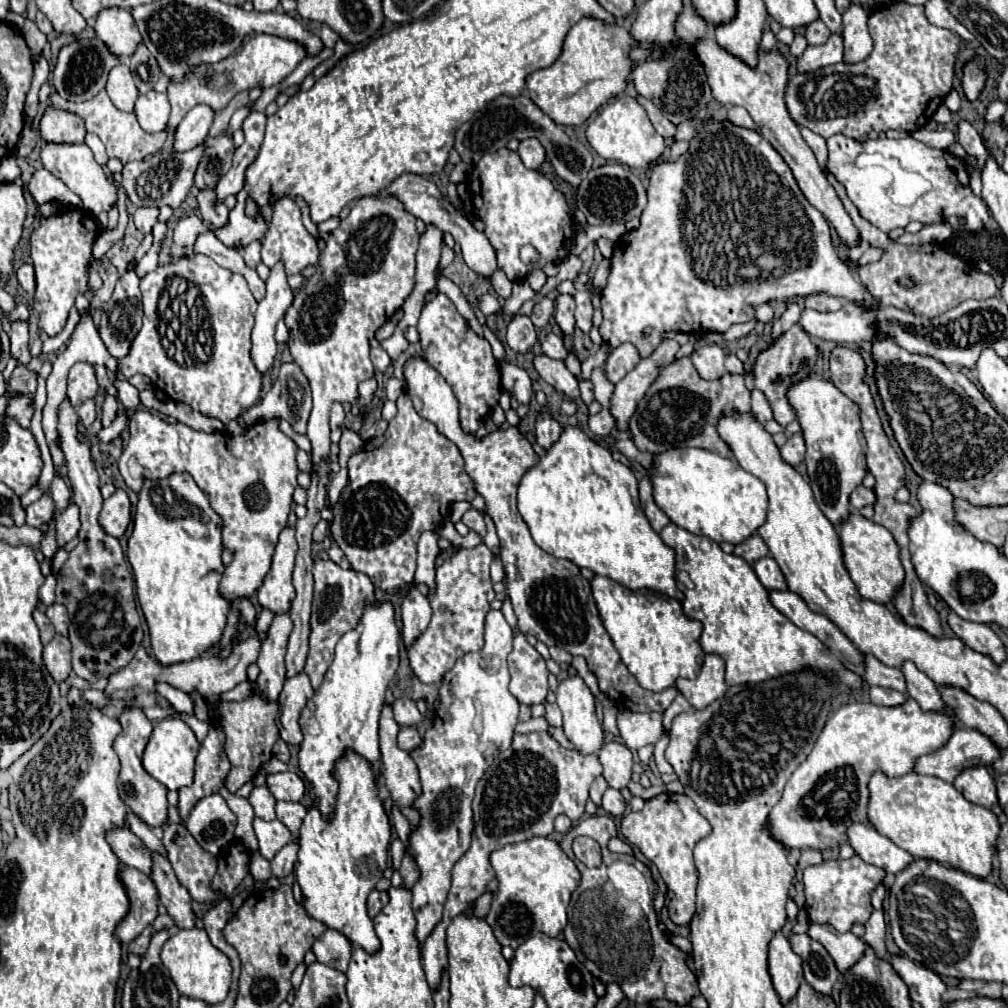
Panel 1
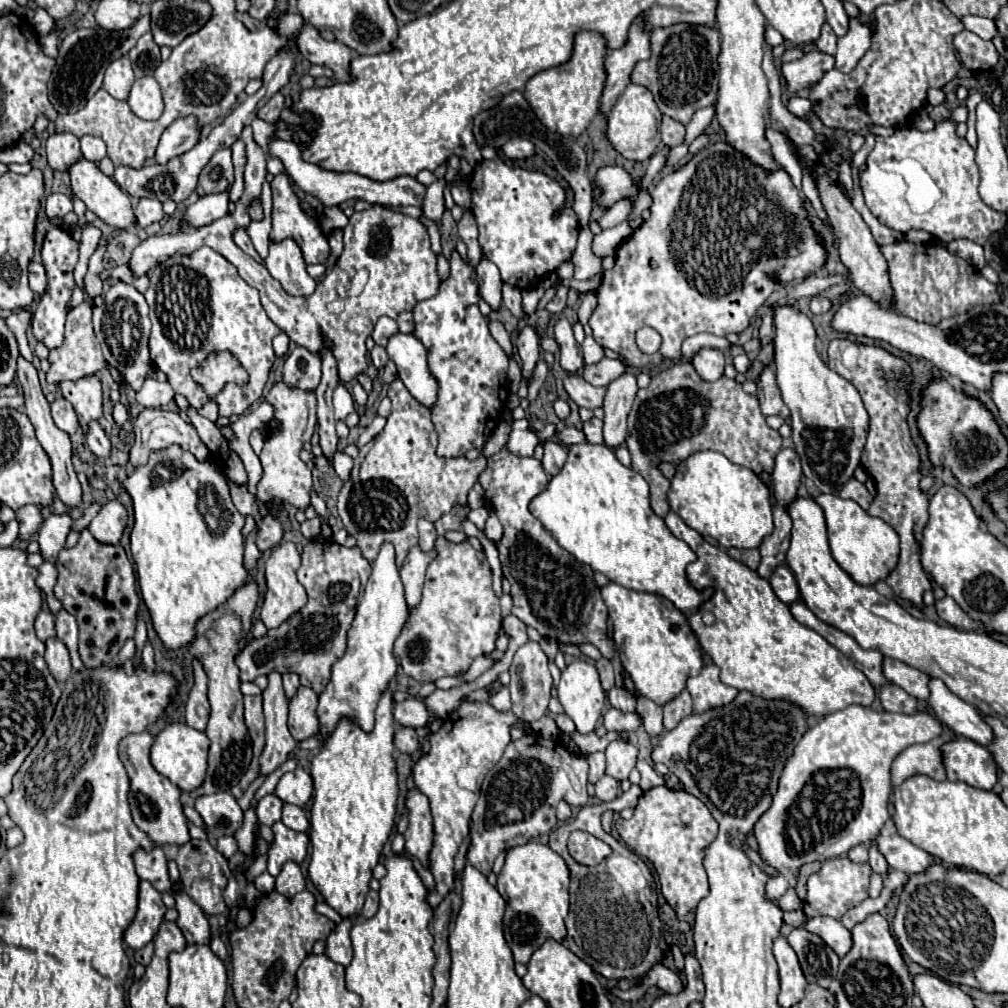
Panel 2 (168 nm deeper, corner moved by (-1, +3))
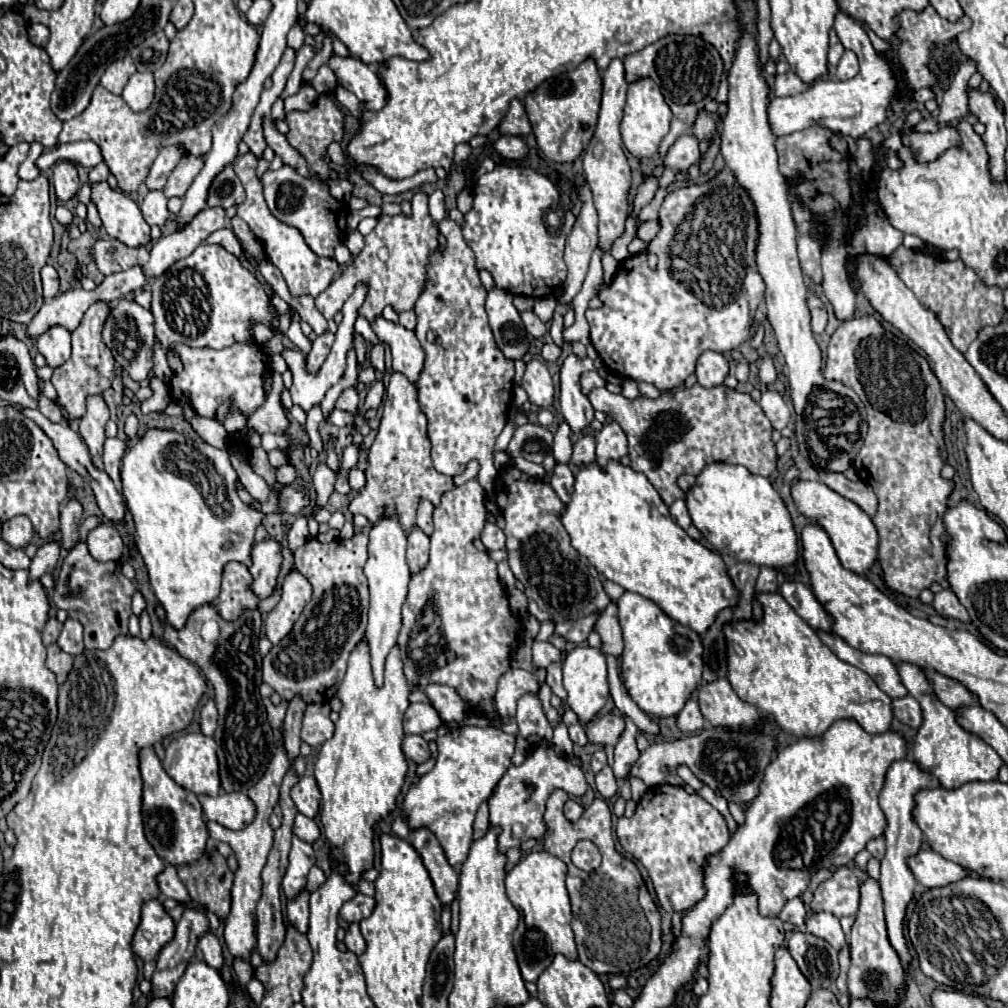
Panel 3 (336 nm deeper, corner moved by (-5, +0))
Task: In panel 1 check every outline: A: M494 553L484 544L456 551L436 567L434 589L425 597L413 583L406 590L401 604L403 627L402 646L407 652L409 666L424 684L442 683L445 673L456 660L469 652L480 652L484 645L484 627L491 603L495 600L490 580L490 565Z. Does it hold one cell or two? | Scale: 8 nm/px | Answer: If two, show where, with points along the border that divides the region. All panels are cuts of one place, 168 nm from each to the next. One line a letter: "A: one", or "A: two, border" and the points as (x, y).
A: two, border (426, 597), (431, 608), (428, 623), (424, 630), (404, 648)

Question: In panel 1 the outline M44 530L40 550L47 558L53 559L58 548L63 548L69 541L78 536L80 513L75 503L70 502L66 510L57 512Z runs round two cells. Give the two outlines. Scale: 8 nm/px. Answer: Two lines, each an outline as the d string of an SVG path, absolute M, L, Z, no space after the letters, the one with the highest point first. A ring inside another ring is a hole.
M70 502L66 510L54 515L54 539L58 548L63 548L78 536L80 530L80 513L75 503Z
M51 519L47 527L44 528L44 538L40 542L40 550L47 557L53 559L53 555L58 550L56 540L54 539L54 519Z

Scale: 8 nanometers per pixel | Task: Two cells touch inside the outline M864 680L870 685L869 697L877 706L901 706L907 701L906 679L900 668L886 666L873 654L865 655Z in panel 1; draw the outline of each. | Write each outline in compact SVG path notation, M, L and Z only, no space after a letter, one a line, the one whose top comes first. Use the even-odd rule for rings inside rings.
M873 654L865 655L864 680L870 686L881 686L906 694L906 679L900 668L886 666Z
M870 686L869 697L872 704L894 707L904 704L907 701L908 695L897 690L881 688L881 686Z

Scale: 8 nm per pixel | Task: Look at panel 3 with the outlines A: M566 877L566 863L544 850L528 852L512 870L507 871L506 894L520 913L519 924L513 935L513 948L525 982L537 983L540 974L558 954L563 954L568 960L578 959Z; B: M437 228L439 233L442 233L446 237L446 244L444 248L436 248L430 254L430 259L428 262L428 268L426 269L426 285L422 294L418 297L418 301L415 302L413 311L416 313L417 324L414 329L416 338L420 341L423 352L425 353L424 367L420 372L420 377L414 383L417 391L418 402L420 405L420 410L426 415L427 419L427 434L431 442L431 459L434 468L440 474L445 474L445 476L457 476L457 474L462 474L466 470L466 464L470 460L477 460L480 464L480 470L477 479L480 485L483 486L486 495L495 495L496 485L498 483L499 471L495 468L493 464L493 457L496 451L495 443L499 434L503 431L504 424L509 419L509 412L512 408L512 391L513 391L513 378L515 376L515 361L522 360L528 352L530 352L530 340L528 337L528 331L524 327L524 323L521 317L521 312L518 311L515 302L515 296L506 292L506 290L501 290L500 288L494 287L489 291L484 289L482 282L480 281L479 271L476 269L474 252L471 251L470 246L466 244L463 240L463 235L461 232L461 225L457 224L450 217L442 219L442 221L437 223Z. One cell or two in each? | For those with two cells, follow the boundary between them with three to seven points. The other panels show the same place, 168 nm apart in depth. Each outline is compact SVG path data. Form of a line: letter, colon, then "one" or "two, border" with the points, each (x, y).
A: one
B: two, border (487, 291), (484, 311), (489, 330), (499, 351), (507, 359), (514, 361)

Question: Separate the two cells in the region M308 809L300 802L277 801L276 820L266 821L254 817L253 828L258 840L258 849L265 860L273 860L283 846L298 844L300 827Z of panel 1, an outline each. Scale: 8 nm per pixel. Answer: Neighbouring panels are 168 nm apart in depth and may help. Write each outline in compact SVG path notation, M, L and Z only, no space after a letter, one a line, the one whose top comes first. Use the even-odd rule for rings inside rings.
M277 801L276 803L277 819L285 824L294 836L299 835L307 812L308 809L300 802Z
M254 817L253 828L258 840L259 852L268 861L273 860L275 854L283 846L299 842L299 837L294 836L287 826L278 819L266 821Z

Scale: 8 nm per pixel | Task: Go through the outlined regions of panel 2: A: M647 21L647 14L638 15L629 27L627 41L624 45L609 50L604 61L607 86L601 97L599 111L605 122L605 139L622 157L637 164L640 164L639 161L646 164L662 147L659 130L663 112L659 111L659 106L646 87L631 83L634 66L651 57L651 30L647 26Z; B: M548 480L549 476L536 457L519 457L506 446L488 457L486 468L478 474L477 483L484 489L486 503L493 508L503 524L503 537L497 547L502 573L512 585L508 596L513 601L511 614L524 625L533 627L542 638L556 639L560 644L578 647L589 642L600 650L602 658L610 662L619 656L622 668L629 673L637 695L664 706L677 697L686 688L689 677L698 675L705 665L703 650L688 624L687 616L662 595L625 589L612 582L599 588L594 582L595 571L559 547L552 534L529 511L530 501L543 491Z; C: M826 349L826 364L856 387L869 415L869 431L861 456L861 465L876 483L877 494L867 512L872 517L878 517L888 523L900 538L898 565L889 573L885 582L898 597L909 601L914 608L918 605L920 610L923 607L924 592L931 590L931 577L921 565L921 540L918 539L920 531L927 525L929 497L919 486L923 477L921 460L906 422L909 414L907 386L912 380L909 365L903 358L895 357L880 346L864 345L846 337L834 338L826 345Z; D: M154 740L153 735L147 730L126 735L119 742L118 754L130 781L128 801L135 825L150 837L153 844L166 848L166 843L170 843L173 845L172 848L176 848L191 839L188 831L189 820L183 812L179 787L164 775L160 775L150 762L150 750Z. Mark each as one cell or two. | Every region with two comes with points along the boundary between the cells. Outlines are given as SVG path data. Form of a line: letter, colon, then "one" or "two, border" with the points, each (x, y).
A: two, border (630, 82), (617, 97), (609, 111), (602, 115)
B: two, border (600, 588), (601, 599), (608, 613), (610, 637), (617, 648), (618, 655)
C: one
D: one

